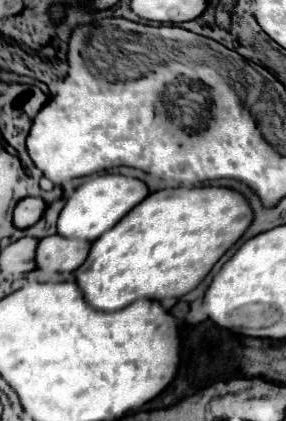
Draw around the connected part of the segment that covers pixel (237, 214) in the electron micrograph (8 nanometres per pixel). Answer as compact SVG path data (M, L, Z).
M201 186L201 188L165 188L149 194L137 204L115 228L97 238L87 260L75 270L79 288L85 300L97 310L121 310L139 298L179 298L197 288L211 272L215 262L245 234L253 220L253 210L247 198L231 188Z

